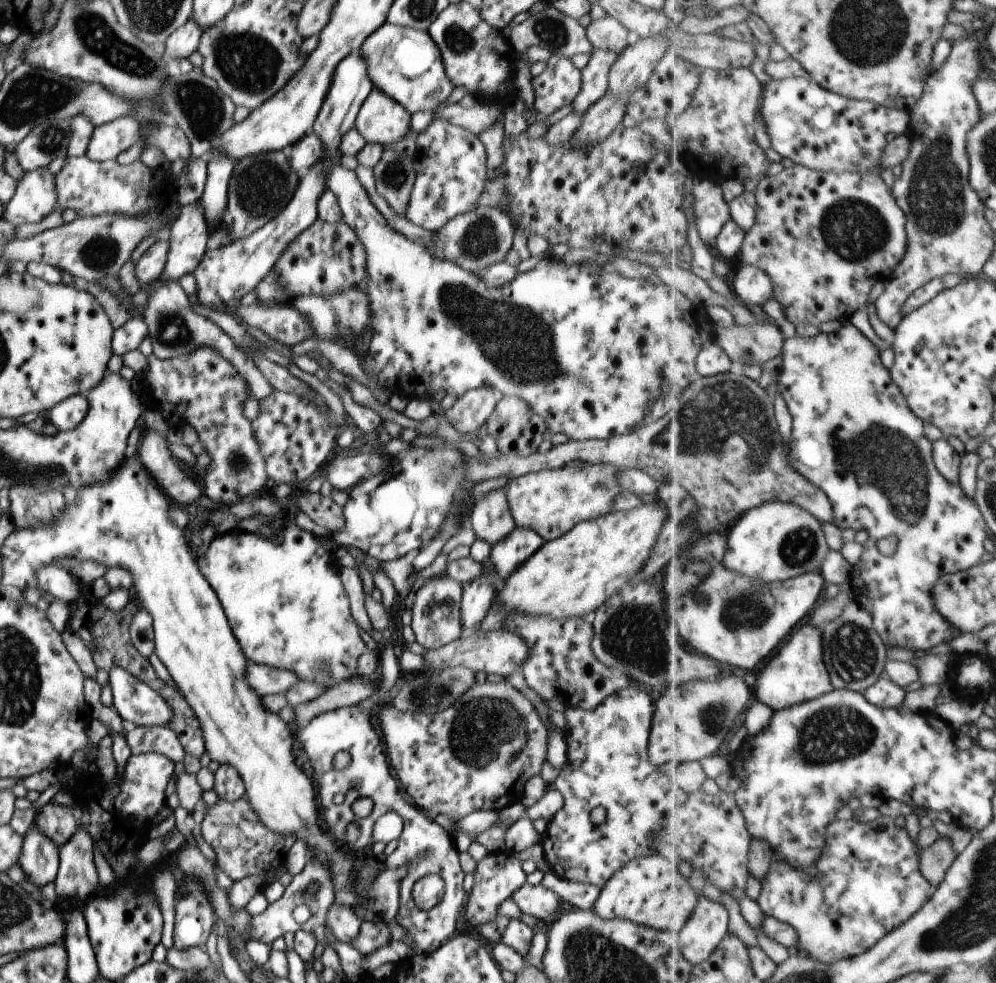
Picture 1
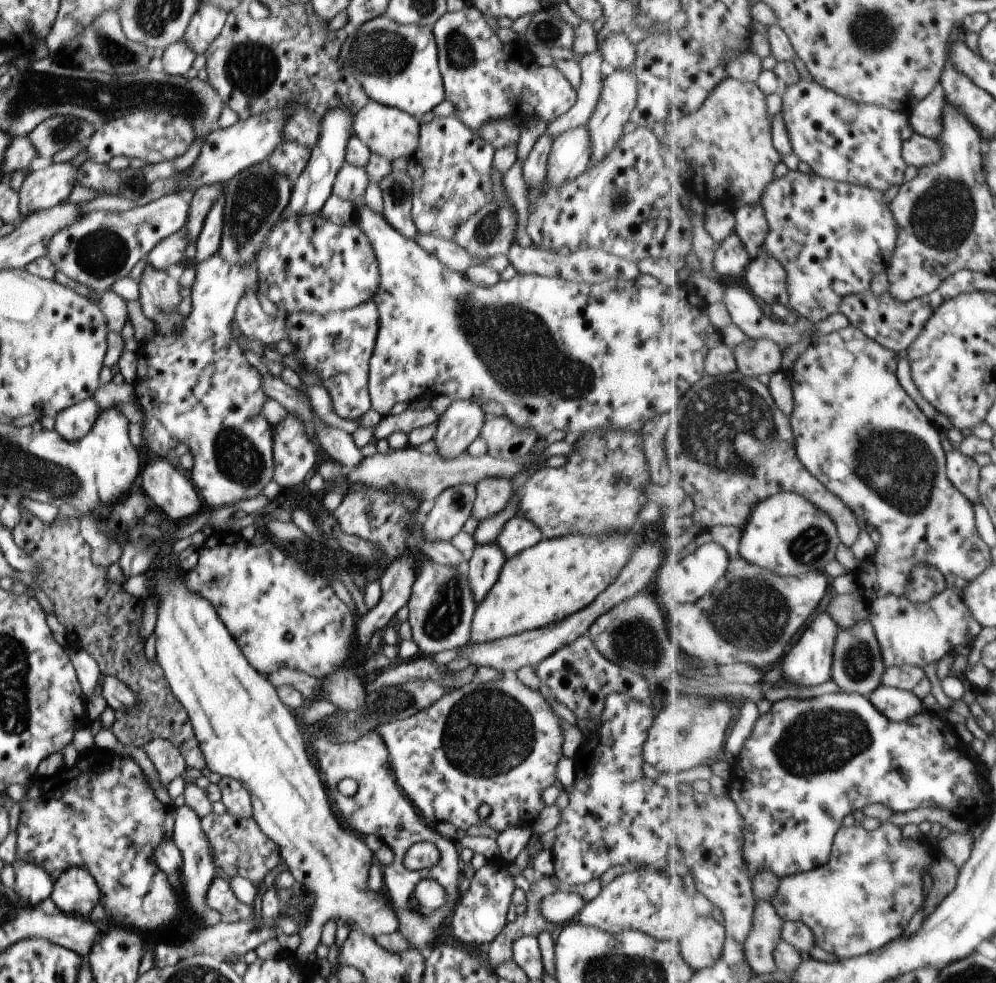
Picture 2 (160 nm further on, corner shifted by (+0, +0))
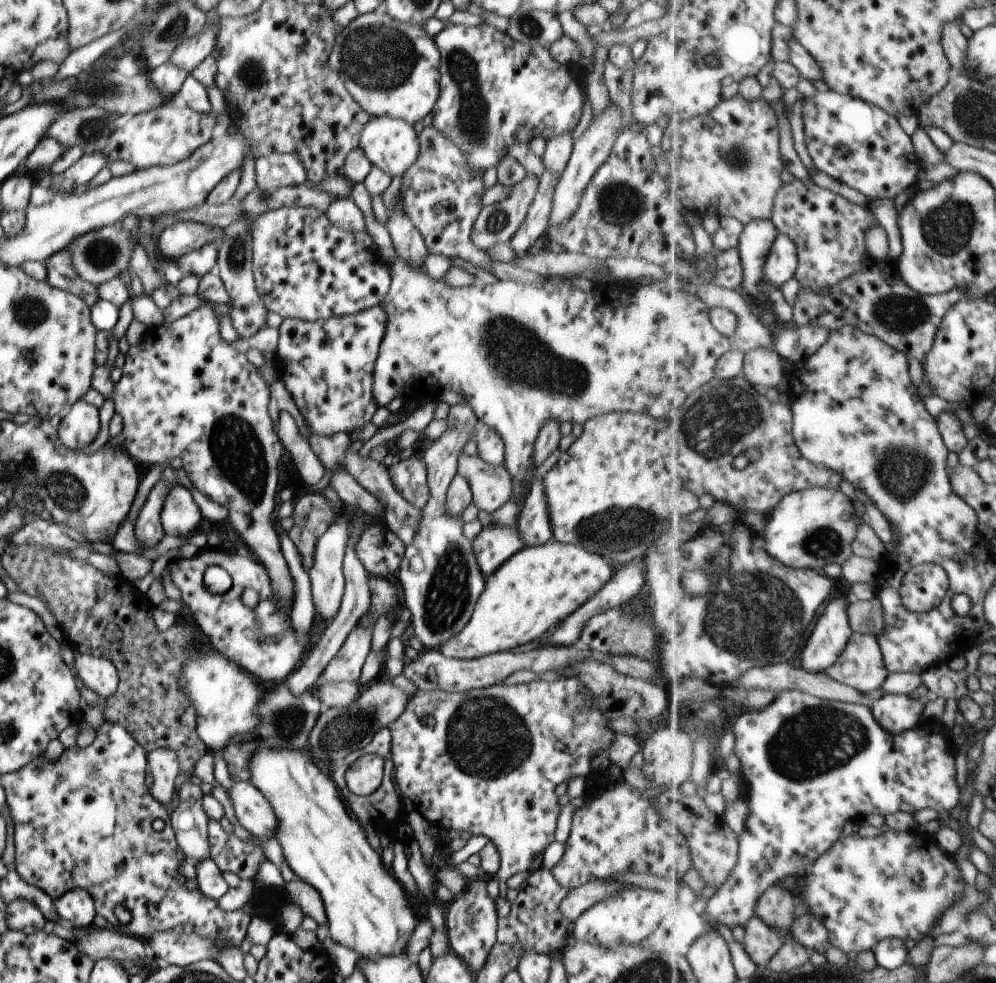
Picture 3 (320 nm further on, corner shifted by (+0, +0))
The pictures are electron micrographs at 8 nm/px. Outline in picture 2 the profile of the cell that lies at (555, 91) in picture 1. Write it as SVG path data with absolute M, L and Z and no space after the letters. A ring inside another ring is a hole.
M468 4L462 10L446 12L430 29L438 54L444 100L453 106L451 116L473 134L492 119L521 122L533 116L548 123L574 105L576 90L554 65L537 65L521 39L512 42L499 40L481 18L480 12Z

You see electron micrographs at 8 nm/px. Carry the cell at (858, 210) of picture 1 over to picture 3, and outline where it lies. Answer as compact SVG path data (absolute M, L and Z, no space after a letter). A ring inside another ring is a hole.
M795 179L782 186L776 196L772 221L780 234L789 235L797 243L800 265L795 279L801 289L811 287L816 292L832 290L832 286L839 285L844 278L861 270L870 258L865 242L866 232L878 223L869 206L851 204L847 198L817 186L811 179Z

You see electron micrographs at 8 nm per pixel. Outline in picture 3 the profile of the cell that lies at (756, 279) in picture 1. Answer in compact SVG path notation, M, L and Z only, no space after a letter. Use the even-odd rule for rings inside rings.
M779 234L764 270L766 281L779 290L787 280L796 276L799 265L797 243L789 235Z

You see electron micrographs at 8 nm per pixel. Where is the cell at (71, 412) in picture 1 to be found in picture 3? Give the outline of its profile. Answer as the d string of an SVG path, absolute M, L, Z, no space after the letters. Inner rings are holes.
M83 401L67 408L56 429L58 442L72 451L82 451L99 430L98 410Z

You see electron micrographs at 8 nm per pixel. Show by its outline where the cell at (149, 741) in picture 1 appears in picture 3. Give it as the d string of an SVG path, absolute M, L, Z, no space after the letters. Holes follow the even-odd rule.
M153 749L146 754L146 770L151 776L152 784L148 788L151 796L160 805L169 804L181 777L176 754L167 749Z

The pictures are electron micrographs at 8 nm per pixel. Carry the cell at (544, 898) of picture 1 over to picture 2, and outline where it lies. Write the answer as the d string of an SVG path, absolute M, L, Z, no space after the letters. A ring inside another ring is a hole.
M559 891L541 901L539 913L544 916L545 920L561 927L569 920L573 920L573 916L581 910L583 905L579 894Z

